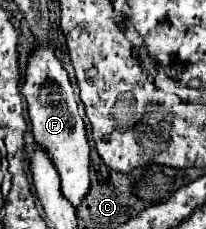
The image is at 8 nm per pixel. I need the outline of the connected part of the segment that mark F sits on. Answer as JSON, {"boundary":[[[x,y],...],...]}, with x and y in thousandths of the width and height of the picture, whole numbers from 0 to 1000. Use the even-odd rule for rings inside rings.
{"boundary":[[[165,179],[155,223],[126,266],[107,415],[136,441],[136,502],[155,528],[165,607],[243,668],[272,712],[272,747],[301,782],[301,843],[311,860],[379,904],[398,860],[437,825],[437,642],[408,581],[408,528],[379,502],[379,450],[359,424],[350,362],[330,345],[320,301],[301,293],[291,258],[262,240],[252,205],[214,205],[194,179]]]}

